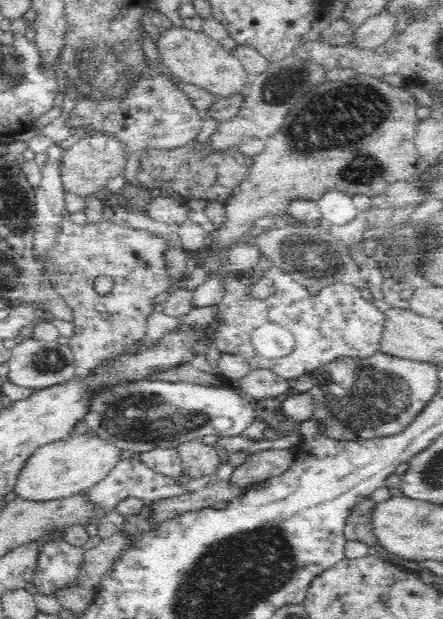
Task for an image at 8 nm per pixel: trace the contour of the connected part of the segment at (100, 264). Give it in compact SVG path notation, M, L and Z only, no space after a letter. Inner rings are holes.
M61 217L51 229L53 240L45 249L32 245L30 252L36 260L40 260L40 274L44 283L48 283L60 298L64 299L70 311L75 331L71 336L69 347L72 349L77 377L85 376L96 364L116 356L122 348L128 348L147 337L147 320L155 312L156 296L174 287L174 282L167 269L167 252L176 246L175 237L168 233L136 230L118 226L113 220L102 220L99 223L76 225L70 218ZM96 276L111 276L114 288L107 295L99 295L94 290Z

